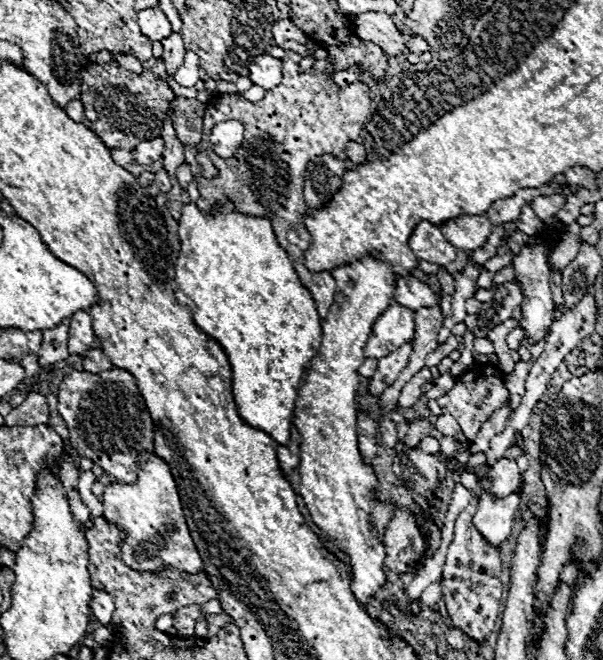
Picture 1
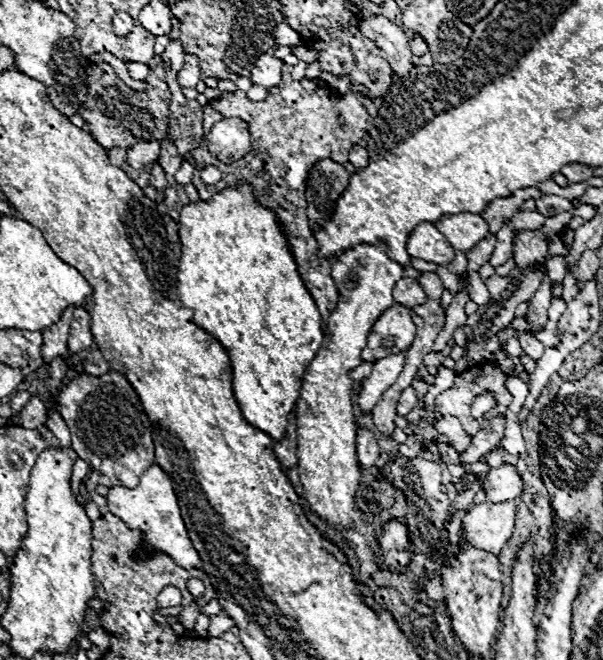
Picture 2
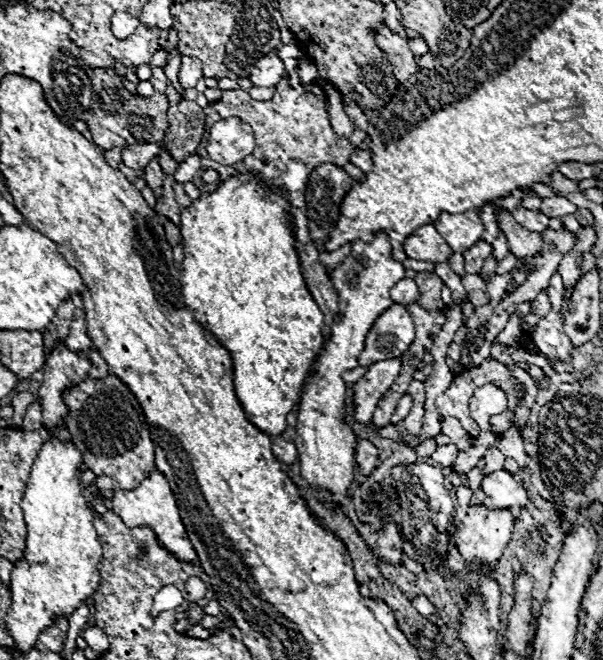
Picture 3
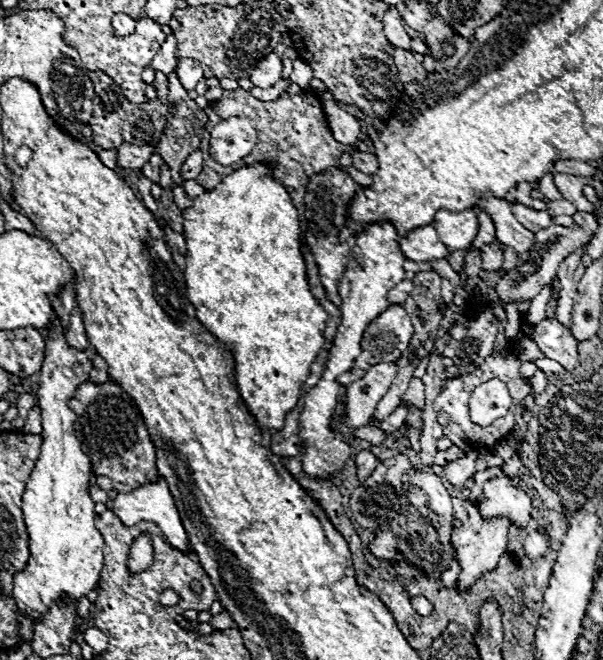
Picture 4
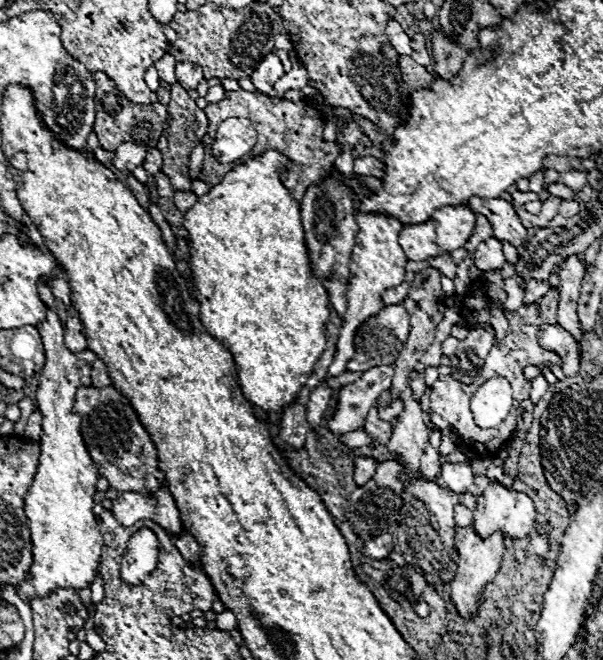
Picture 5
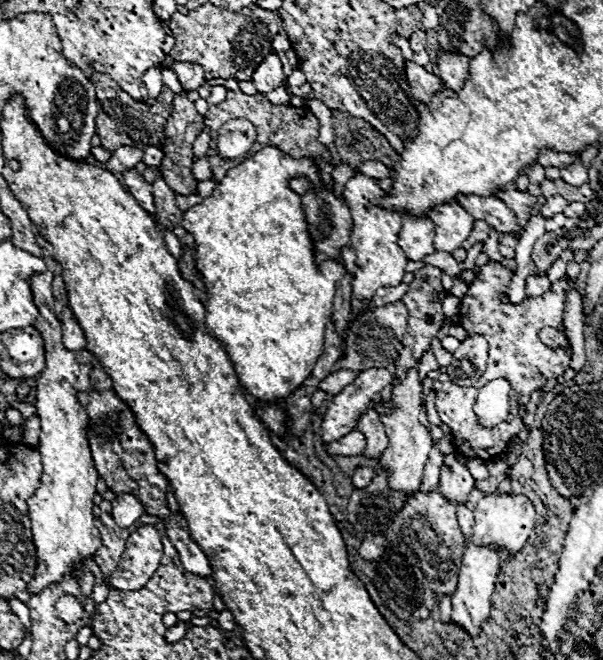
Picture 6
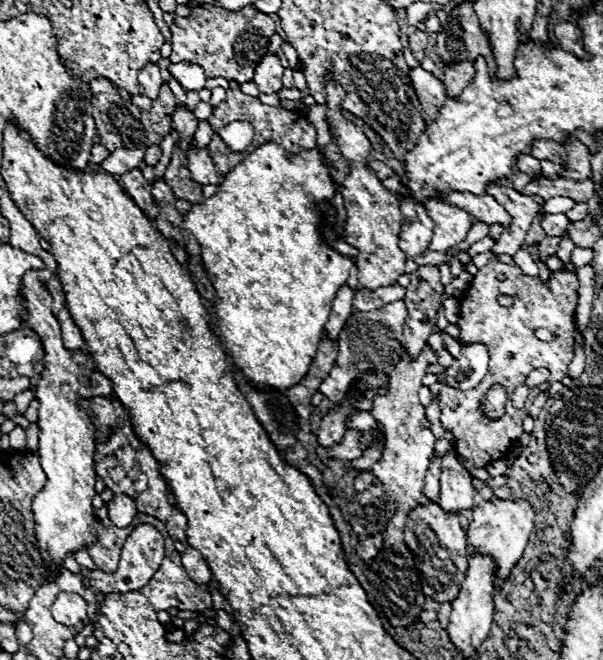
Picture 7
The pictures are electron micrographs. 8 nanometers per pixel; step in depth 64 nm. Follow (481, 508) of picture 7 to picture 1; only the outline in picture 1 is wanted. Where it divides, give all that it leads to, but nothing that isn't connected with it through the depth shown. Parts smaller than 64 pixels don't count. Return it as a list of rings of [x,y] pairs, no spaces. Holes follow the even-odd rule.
[[[502,458],[498,460],[490,472],[488,472],[488,478],[490,478],[490,492],[496,494],[496,496],[508,496],[510,492],[518,490],[518,484],[520,484],[520,470],[518,470],[518,464],[516,460],[510,460],[510,458]]]

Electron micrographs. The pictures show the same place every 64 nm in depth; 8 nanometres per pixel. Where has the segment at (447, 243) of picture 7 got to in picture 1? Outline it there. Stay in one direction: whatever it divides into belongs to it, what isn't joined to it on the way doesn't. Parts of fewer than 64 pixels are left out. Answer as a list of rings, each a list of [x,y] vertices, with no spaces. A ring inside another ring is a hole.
[[[458,216],[438,228],[452,246],[472,252],[486,244],[494,224],[486,216]]]

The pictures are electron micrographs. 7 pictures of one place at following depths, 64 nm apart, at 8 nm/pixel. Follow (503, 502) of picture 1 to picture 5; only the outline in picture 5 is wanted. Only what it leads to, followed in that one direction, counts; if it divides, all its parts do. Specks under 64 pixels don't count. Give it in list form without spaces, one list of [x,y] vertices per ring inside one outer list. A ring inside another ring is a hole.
[[[472,524],[468,528],[460,528],[458,526],[456,546],[458,546],[460,558],[458,558],[458,570],[456,570],[456,576],[454,576],[454,582],[452,582],[452,602],[454,602],[456,610],[462,616],[470,616],[472,612],[476,612],[476,602],[480,598],[482,586],[488,584],[494,578],[494,574],[498,572],[498,568],[500,568],[502,554],[506,552],[504,534],[502,532],[494,532],[494,534],[486,536],[486,538],[482,538],[482,536],[476,534]]]

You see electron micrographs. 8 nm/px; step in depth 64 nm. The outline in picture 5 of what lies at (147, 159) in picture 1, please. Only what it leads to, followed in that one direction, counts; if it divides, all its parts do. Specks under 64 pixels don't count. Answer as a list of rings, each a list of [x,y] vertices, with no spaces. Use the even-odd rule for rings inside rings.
[[[122,144],[114,154],[114,160],[112,164],[118,168],[118,170],[134,170],[138,168],[144,160],[146,160],[146,150],[148,148],[142,148],[142,146],[136,146],[136,144]]]

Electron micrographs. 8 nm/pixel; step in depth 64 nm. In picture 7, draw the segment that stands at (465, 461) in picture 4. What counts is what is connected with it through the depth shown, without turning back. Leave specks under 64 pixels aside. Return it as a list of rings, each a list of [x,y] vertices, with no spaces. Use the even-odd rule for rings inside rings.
[[[446,452],[442,456],[442,476],[440,476],[440,506],[444,510],[470,510],[474,486],[466,468],[458,462],[456,452]]]

